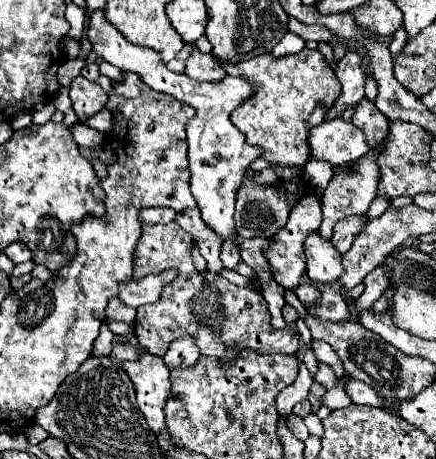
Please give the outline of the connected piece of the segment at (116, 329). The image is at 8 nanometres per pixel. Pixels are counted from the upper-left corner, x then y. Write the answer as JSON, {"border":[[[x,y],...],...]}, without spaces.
{"border":[[[104,319],[104,323],[108,323],[110,325],[110,331],[114,333],[114,335],[126,335],[126,333],[130,333],[130,331],[134,331],[134,327],[132,325],[128,325],[128,323],[122,323],[122,321],[114,321],[114,319]]]}

